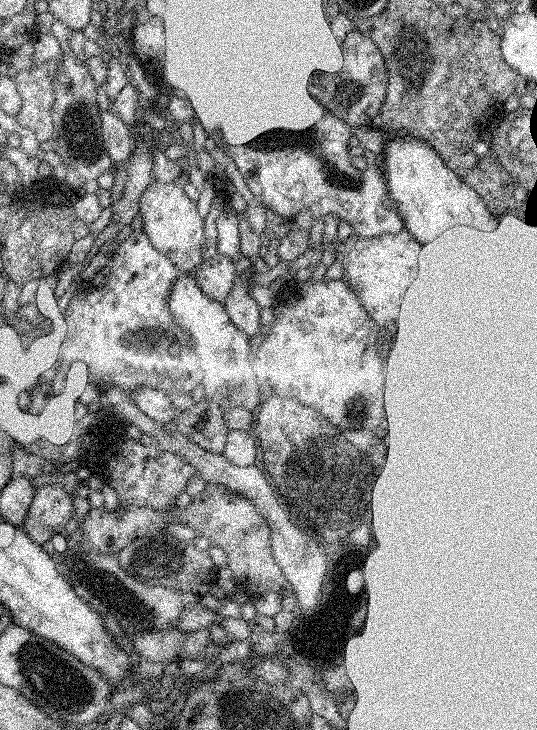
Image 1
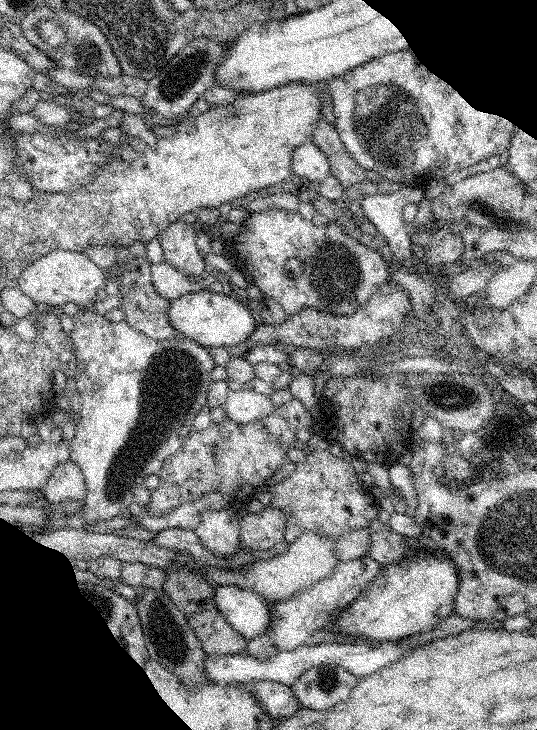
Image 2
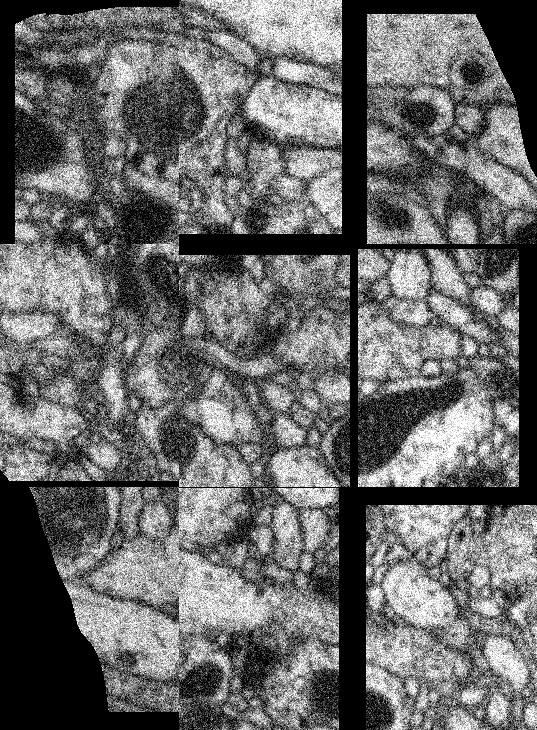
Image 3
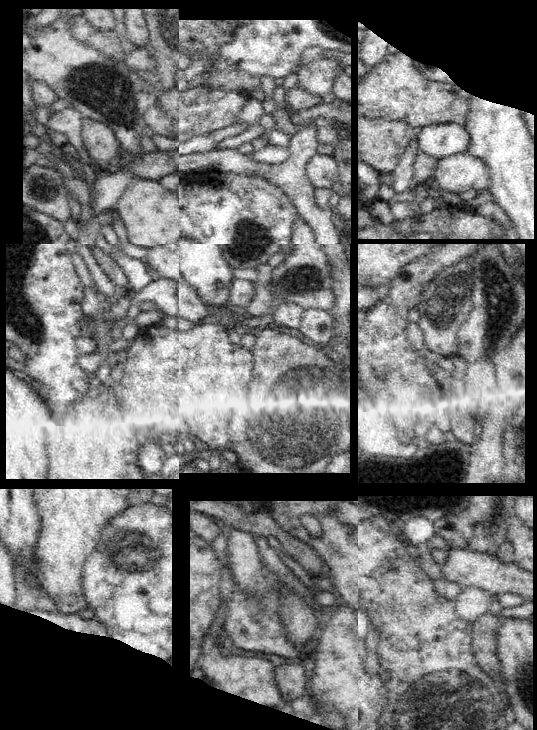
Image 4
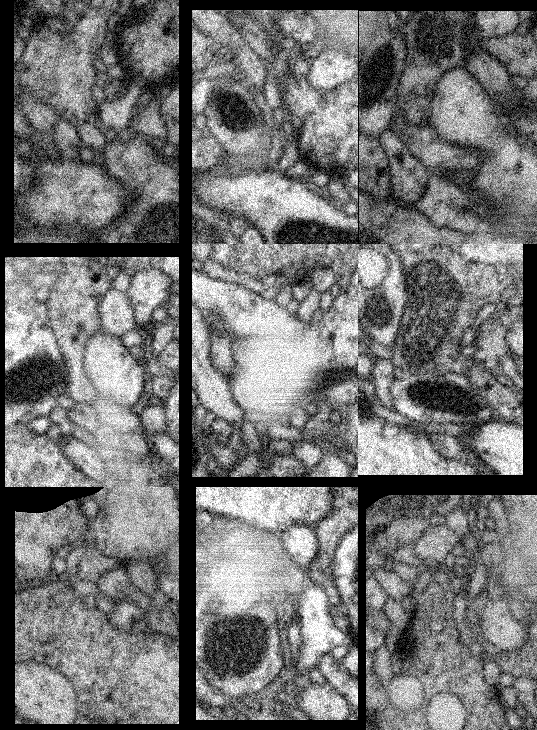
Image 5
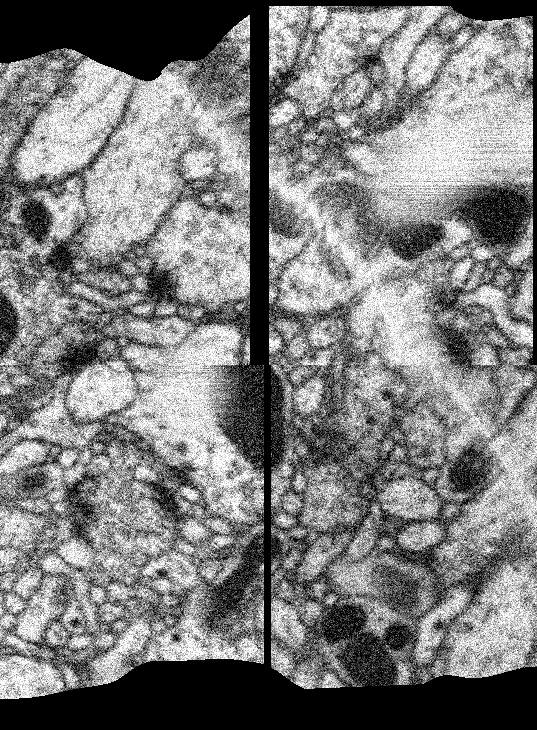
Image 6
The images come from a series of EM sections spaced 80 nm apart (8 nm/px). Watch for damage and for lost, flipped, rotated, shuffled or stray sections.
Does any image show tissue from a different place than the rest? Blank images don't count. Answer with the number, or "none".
none

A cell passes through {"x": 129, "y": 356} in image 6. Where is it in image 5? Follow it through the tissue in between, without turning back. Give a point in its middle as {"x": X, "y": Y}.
{"x": 115, "y": 313}

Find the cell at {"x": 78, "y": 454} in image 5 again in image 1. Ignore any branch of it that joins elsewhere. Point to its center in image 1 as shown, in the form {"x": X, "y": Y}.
{"x": 157, "y": 405}

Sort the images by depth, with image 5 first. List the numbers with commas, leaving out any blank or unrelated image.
5, 2, 3, 6, 1, 4

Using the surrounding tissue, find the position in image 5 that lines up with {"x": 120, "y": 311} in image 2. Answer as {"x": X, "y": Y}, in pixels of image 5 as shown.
{"x": 51, "y": 295}

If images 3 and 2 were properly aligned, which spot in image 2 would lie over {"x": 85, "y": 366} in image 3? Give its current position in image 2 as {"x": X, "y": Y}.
{"x": 453, "y": 274}

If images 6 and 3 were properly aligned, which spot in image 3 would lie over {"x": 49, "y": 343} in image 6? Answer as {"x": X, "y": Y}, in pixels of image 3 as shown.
{"x": 330, "y": 627}

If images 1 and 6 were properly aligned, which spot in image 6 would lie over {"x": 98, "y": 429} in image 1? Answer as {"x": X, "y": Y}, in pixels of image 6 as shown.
{"x": 332, "y": 464}

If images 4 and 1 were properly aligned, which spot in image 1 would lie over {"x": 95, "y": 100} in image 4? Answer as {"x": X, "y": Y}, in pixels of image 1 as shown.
{"x": 85, "y": 127}

